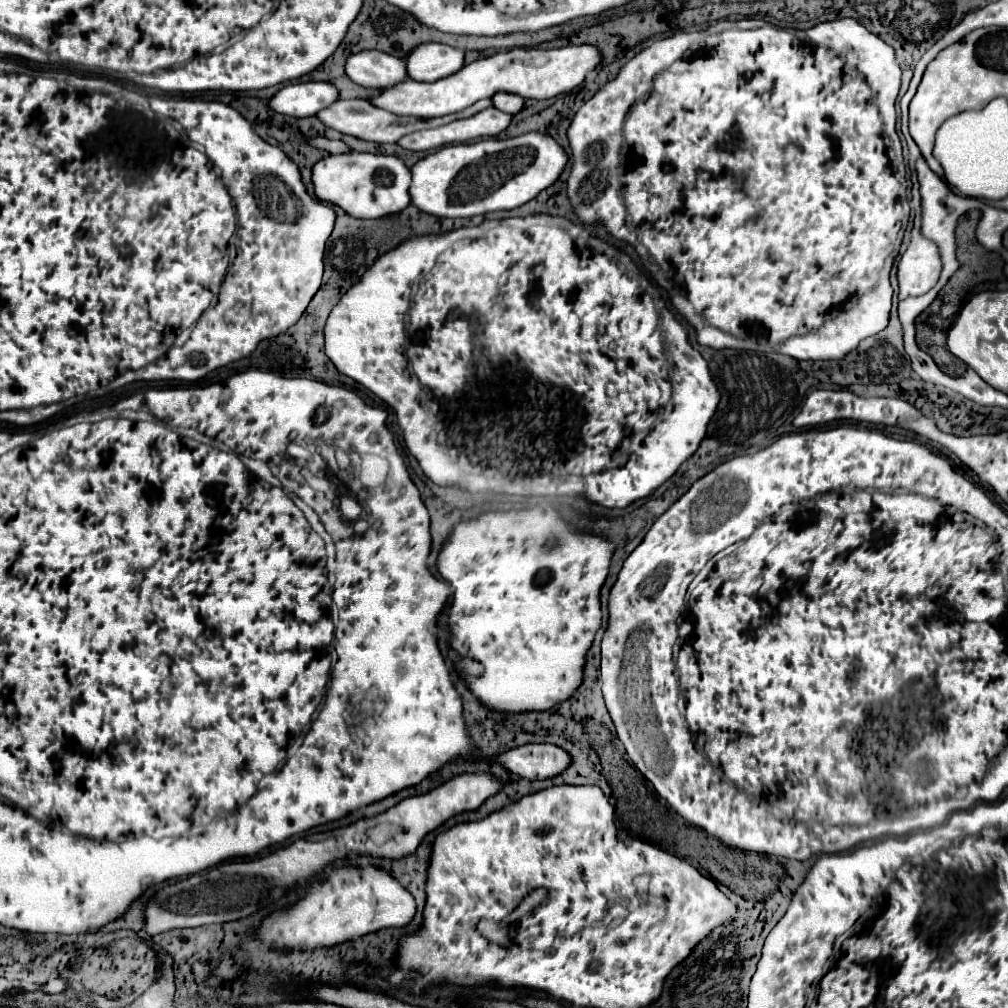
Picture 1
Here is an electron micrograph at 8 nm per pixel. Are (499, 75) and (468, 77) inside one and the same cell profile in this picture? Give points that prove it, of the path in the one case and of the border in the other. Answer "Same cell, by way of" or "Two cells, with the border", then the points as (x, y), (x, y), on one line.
Same cell, by way of (484, 74)

